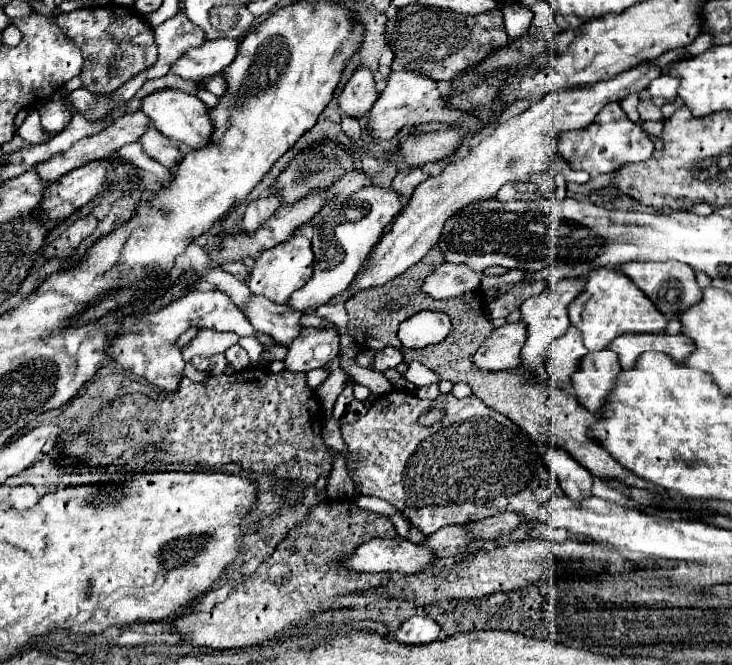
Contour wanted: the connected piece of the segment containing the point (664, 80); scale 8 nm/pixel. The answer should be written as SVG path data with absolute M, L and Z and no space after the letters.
M662 74L658 76L656 80L650 82L648 86L648 92L654 96L654 98L666 98L666 100L672 100L676 96L676 90L678 90L678 78L670 76L670 74Z

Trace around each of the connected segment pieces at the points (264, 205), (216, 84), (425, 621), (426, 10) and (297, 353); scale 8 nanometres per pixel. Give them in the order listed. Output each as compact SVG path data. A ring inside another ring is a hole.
M266 196L266 198L254 200L252 204L248 204L246 214L240 222L242 230L248 232L248 234L258 230L268 218L272 218L278 212L278 206L280 206L280 200L276 196Z
M220 74L207 77L204 86L218 97L225 94L227 88L227 84Z
M412 616L408 618L396 632L396 642L404 642L408 646L416 644L428 644L438 640L440 636L440 626L432 618L422 618L422 616Z
M410 4L398 10L396 20L386 24L386 40L398 68L428 74L432 80L454 80L460 72L482 62L492 50L508 44L500 8L466 16L444 8Z
M304 330L292 346L288 346L288 354L284 358L286 370L290 372L310 372L314 368L324 368L330 360L334 360L340 352L338 346L338 330Z

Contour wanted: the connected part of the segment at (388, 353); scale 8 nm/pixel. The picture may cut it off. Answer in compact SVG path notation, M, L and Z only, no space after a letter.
M384 348L376 354L376 360L374 360L374 368L376 370L388 370L388 368L396 368L400 362L402 362L402 352L396 350L396 348Z

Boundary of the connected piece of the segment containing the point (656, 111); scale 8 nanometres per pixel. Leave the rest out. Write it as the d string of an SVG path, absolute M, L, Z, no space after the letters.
M640 102L638 112L640 112L640 118L642 118L642 120L652 120L652 122L664 120L662 110L660 110L656 104L652 104L652 102Z

